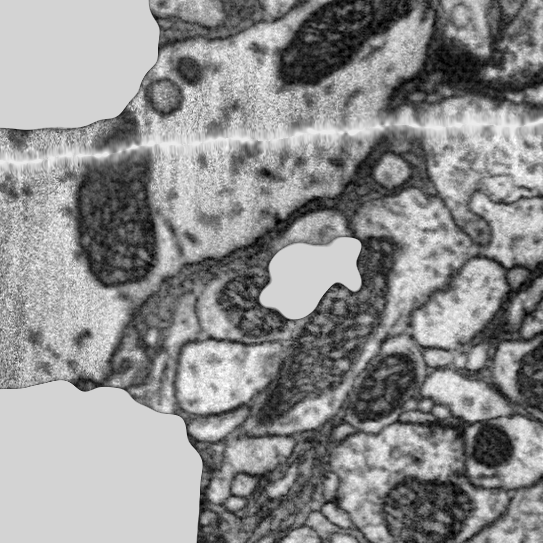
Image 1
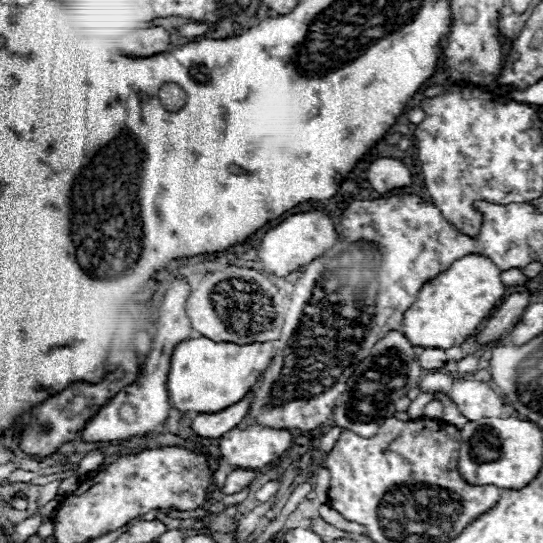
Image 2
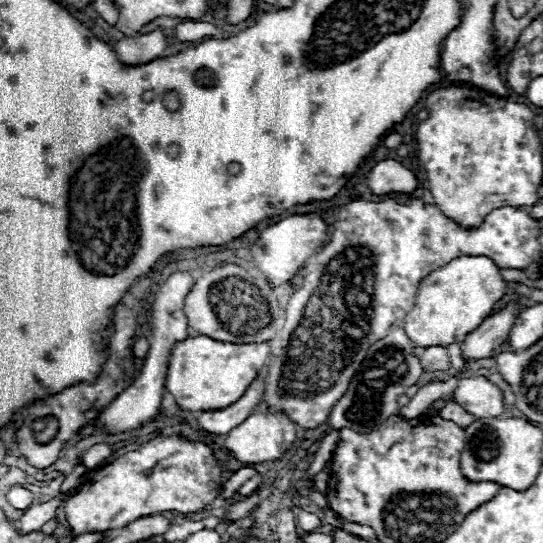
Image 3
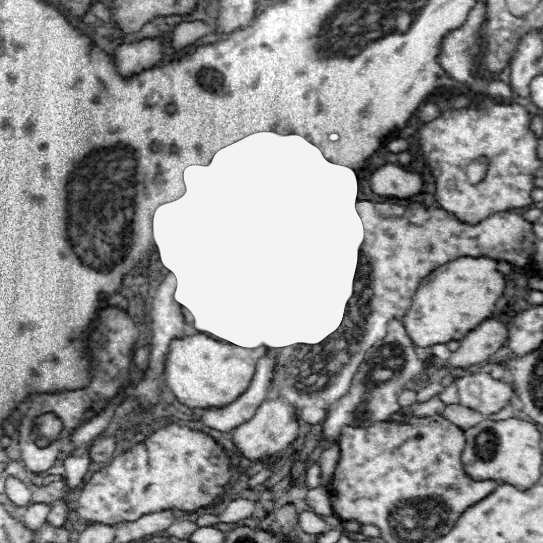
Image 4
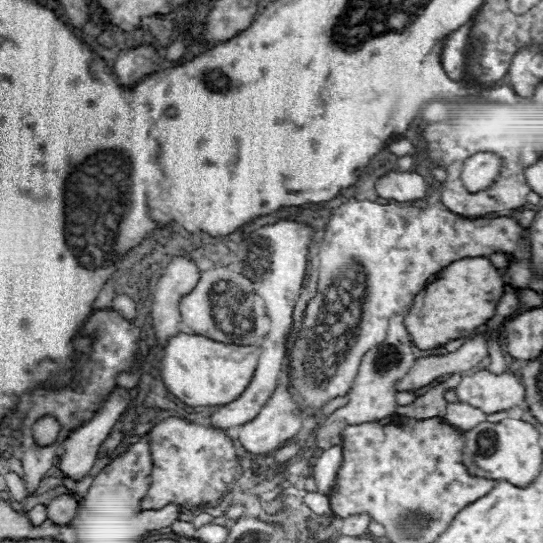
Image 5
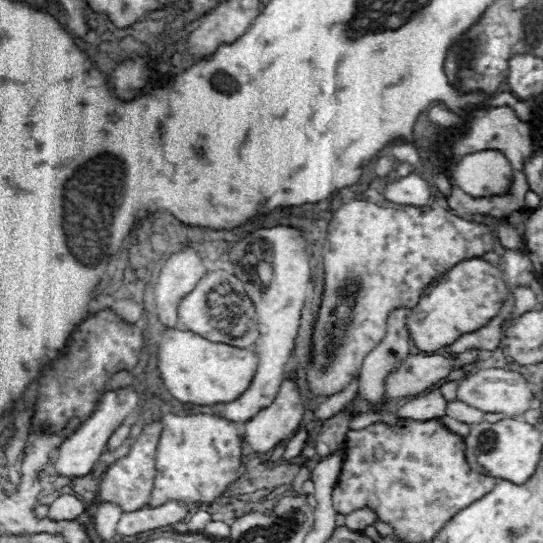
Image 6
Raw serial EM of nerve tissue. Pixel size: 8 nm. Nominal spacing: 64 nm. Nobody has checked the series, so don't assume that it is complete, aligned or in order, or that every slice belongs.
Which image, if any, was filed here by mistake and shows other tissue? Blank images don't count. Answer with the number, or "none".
none

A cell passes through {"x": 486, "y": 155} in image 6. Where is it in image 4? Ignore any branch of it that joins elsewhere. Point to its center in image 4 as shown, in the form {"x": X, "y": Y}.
{"x": 476, "y": 171}

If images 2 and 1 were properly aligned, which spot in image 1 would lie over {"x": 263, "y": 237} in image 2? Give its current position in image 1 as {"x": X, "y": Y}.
{"x": 270, "y": 237}

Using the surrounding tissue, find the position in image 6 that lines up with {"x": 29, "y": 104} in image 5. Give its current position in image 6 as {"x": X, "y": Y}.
{"x": 29, "y": 104}

